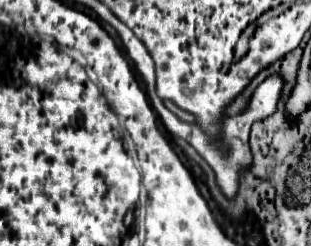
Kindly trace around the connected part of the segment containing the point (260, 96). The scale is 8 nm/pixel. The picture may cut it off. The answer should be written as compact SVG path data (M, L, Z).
M272 75L268 77L252 95L250 107L242 113L242 131L250 135L250 127L254 121L264 119L268 115L272 115L272 111L276 111L276 103L280 99L280 91L282 91L282 77Z

